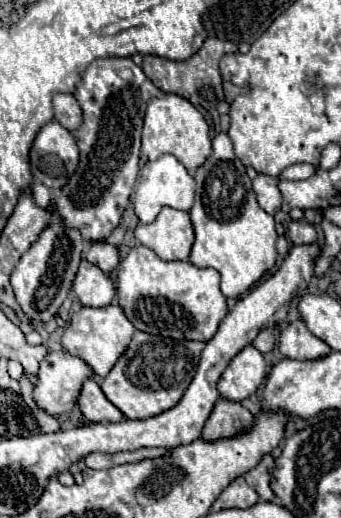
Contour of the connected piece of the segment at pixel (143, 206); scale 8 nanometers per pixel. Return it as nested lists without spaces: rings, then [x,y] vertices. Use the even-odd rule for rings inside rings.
[[[162,155],[160,159],[146,163],[144,169],[140,171],[132,195],[132,205],[140,223],[152,223],[162,207],[188,211],[190,205],[194,205],[194,179],[174,155]]]

